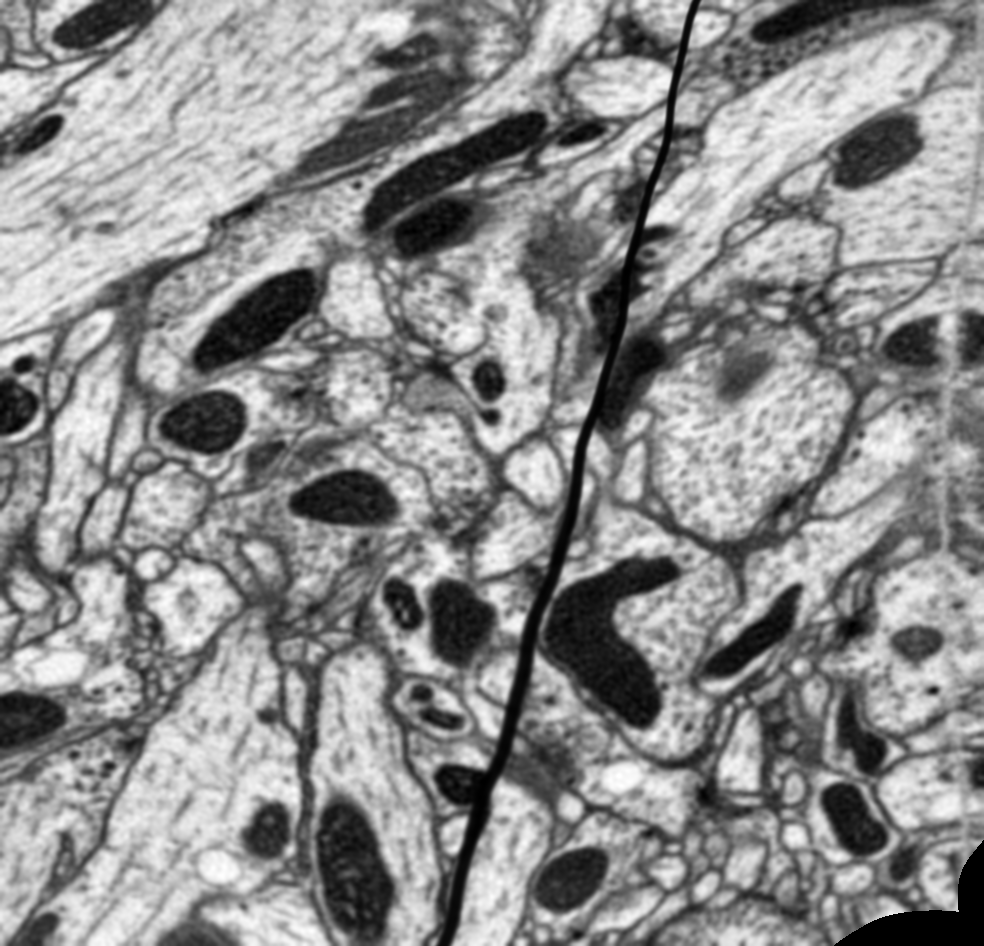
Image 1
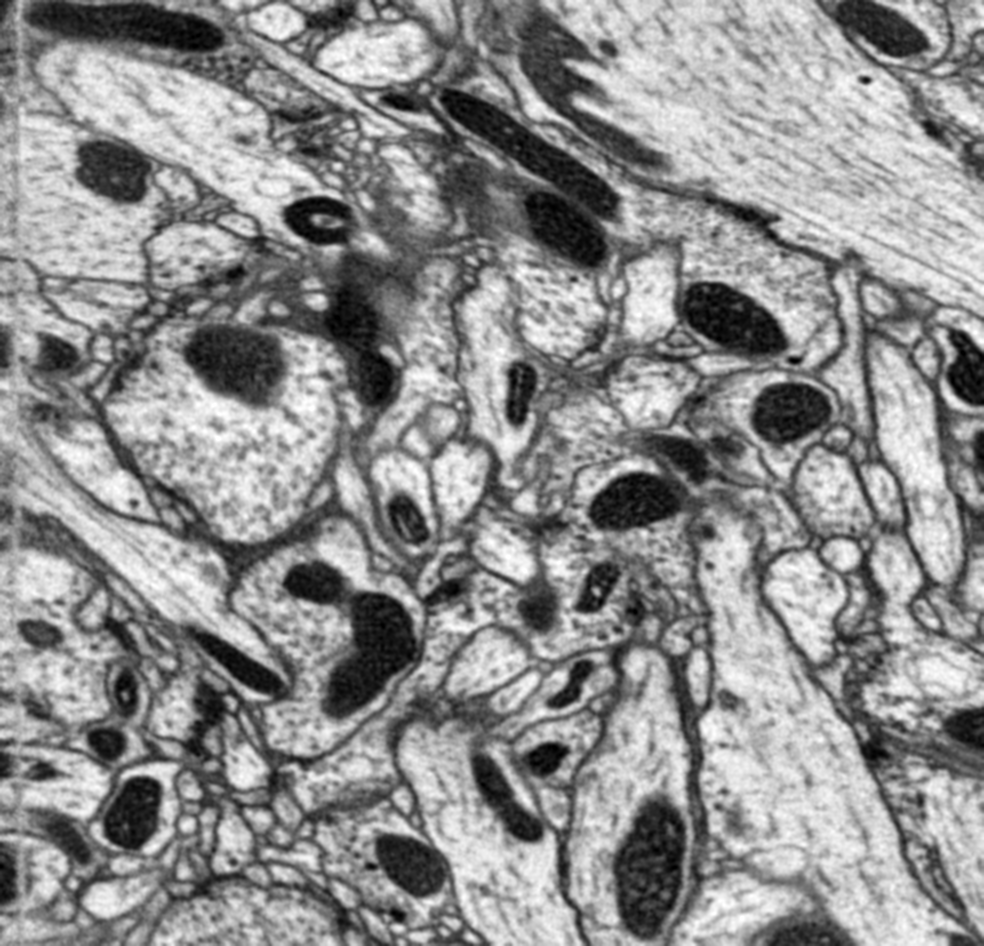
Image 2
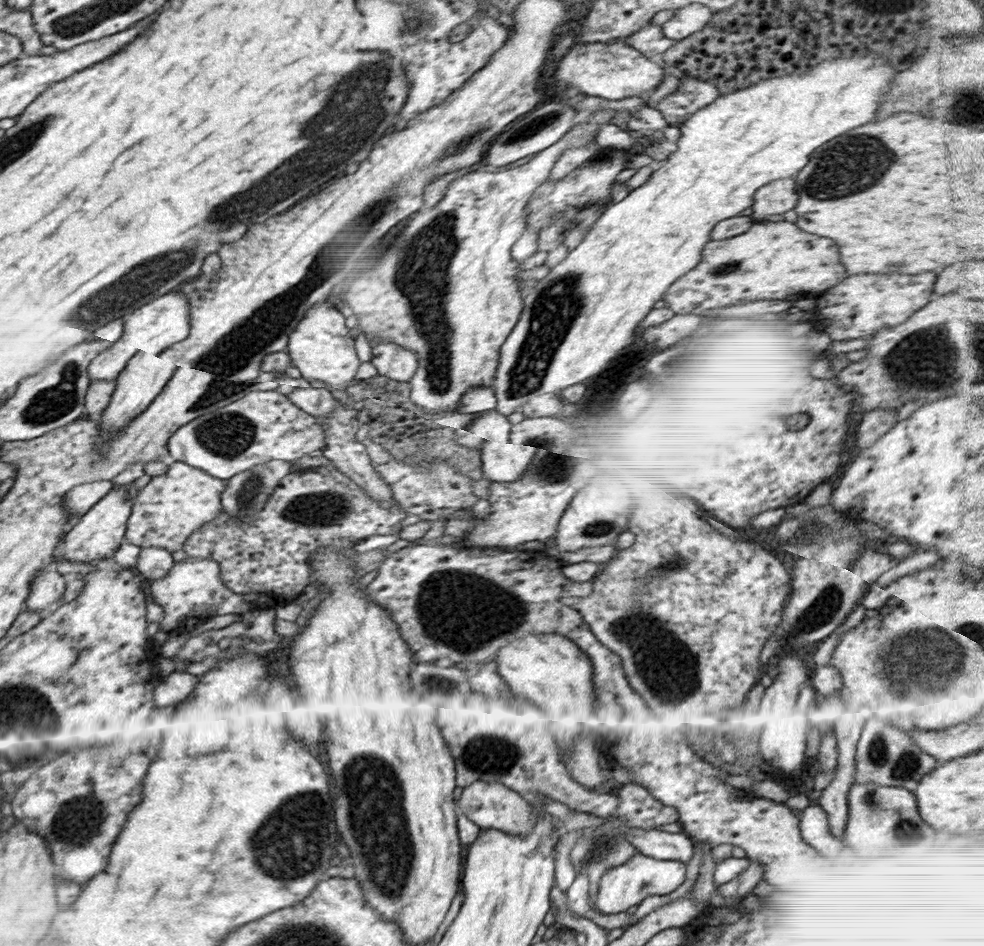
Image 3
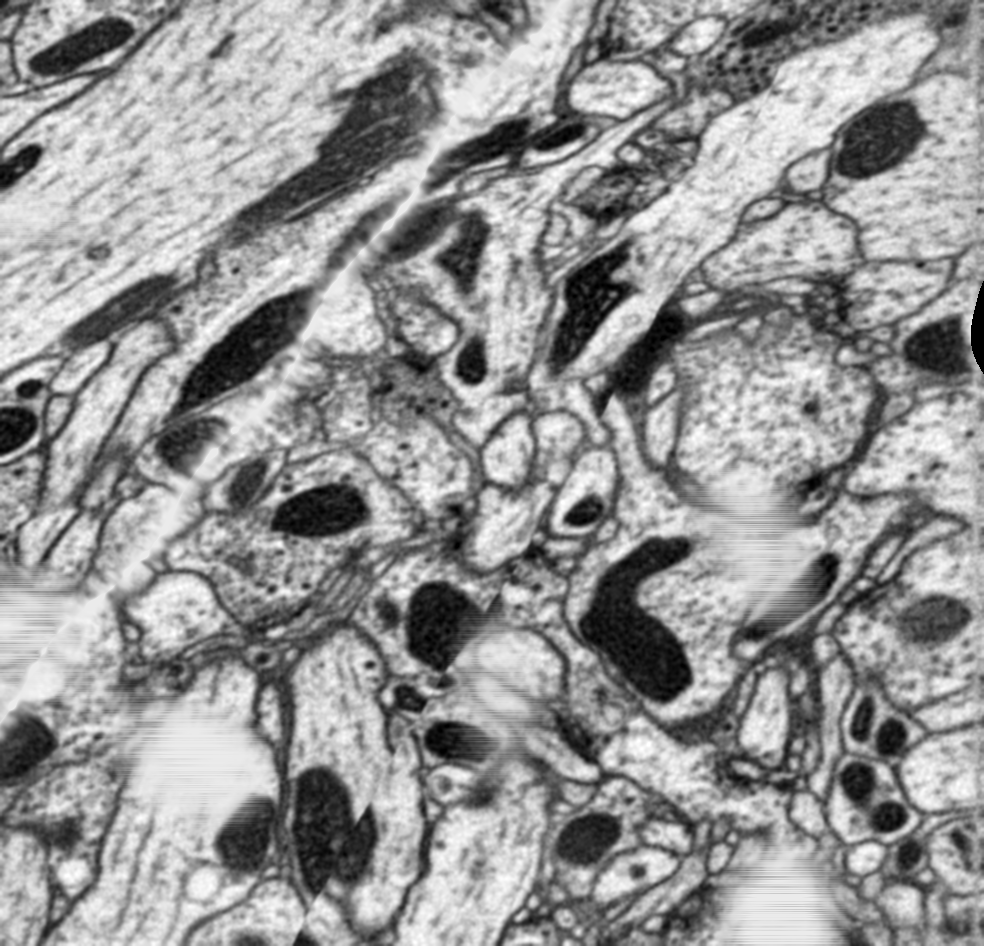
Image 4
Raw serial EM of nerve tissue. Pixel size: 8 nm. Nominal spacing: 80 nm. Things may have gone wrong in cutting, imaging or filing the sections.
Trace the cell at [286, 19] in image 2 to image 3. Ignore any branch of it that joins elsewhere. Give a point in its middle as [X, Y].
[691, 20]

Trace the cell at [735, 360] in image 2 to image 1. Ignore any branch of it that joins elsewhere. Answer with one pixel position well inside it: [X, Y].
[298, 357]

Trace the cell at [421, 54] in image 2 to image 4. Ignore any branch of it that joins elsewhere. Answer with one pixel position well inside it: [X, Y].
[617, 88]

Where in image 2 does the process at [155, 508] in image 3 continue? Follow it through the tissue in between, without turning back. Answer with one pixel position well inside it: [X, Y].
[825, 493]

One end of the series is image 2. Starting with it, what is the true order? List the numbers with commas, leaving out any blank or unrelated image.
2, 1, 4, 3

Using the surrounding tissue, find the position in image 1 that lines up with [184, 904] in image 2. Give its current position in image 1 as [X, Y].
[801, 914]

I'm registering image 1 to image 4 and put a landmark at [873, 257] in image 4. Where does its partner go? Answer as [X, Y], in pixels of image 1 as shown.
[856, 264]

